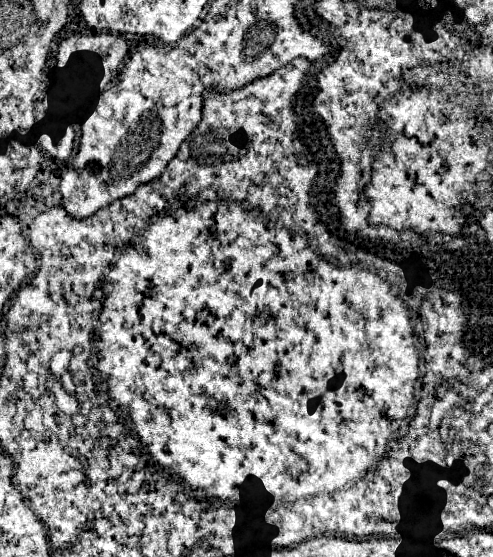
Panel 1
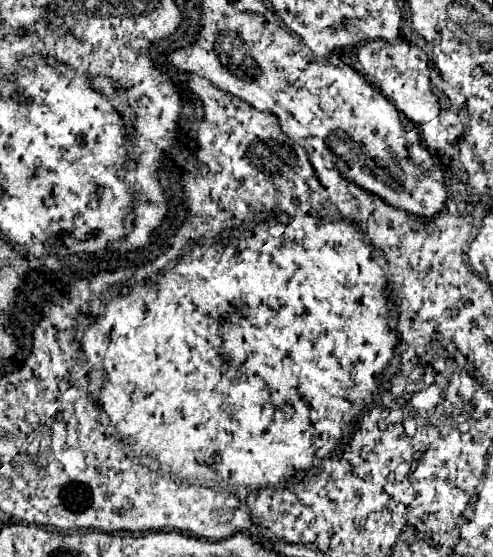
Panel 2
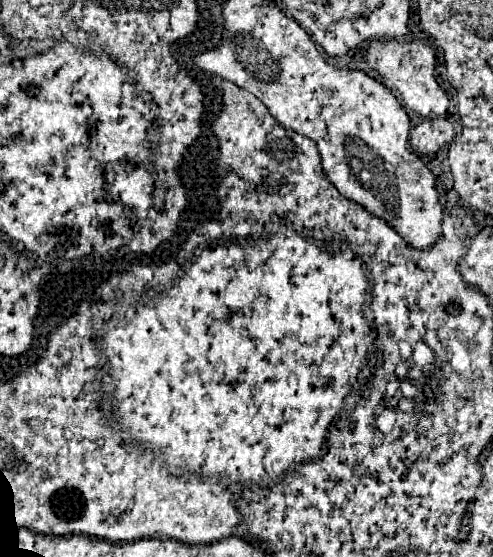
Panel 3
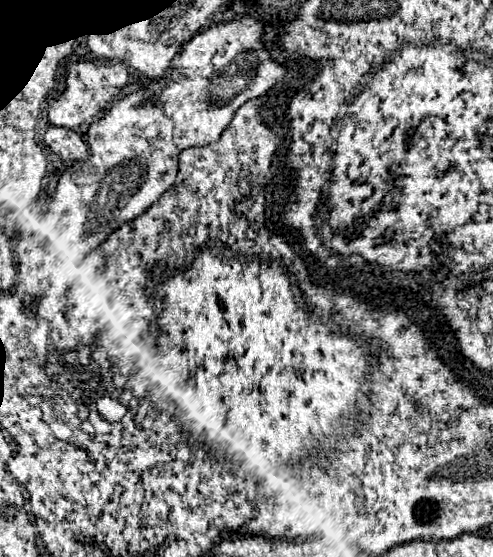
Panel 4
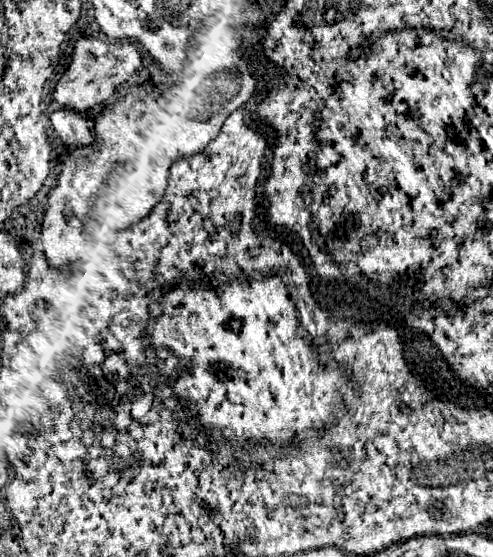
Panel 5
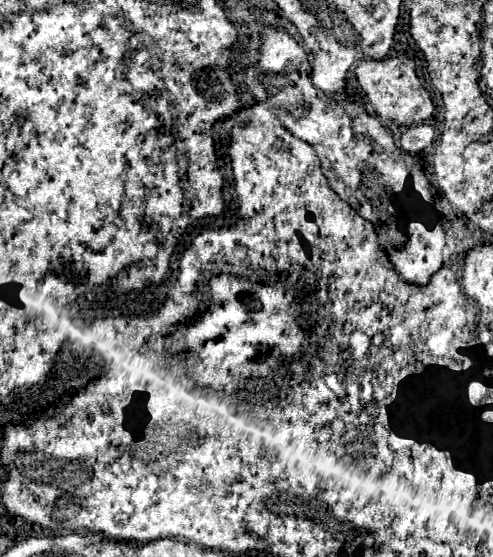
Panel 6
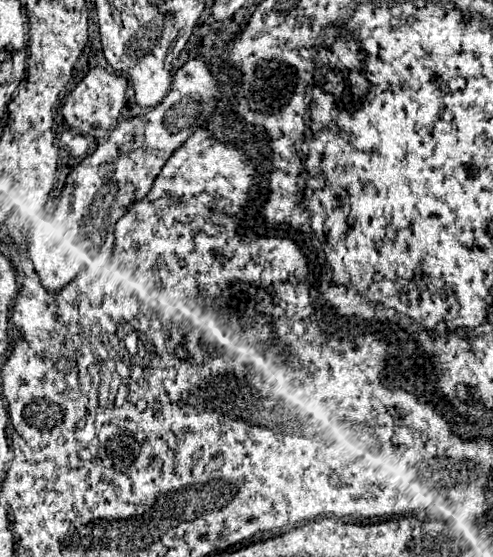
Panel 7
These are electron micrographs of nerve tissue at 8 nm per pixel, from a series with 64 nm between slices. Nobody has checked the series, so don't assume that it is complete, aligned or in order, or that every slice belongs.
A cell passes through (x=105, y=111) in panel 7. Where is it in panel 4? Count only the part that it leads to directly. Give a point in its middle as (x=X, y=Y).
(x=89, y=86)

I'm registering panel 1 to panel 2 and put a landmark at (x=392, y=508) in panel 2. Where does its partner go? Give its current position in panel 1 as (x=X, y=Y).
(x=108, y=515)

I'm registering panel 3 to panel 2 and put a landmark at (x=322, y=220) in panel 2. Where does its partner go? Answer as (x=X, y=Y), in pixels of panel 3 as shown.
(x=314, y=227)

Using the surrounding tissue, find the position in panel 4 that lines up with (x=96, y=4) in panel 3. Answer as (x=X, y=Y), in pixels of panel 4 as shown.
(x=405, y=19)

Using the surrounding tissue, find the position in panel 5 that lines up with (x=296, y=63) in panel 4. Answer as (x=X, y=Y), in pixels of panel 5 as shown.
(x=283, y=68)

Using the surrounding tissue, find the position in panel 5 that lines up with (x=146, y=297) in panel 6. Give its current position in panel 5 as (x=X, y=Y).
(x=335, y=317)

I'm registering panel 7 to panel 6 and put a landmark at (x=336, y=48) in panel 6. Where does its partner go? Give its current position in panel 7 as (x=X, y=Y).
(x=149, y=58)

